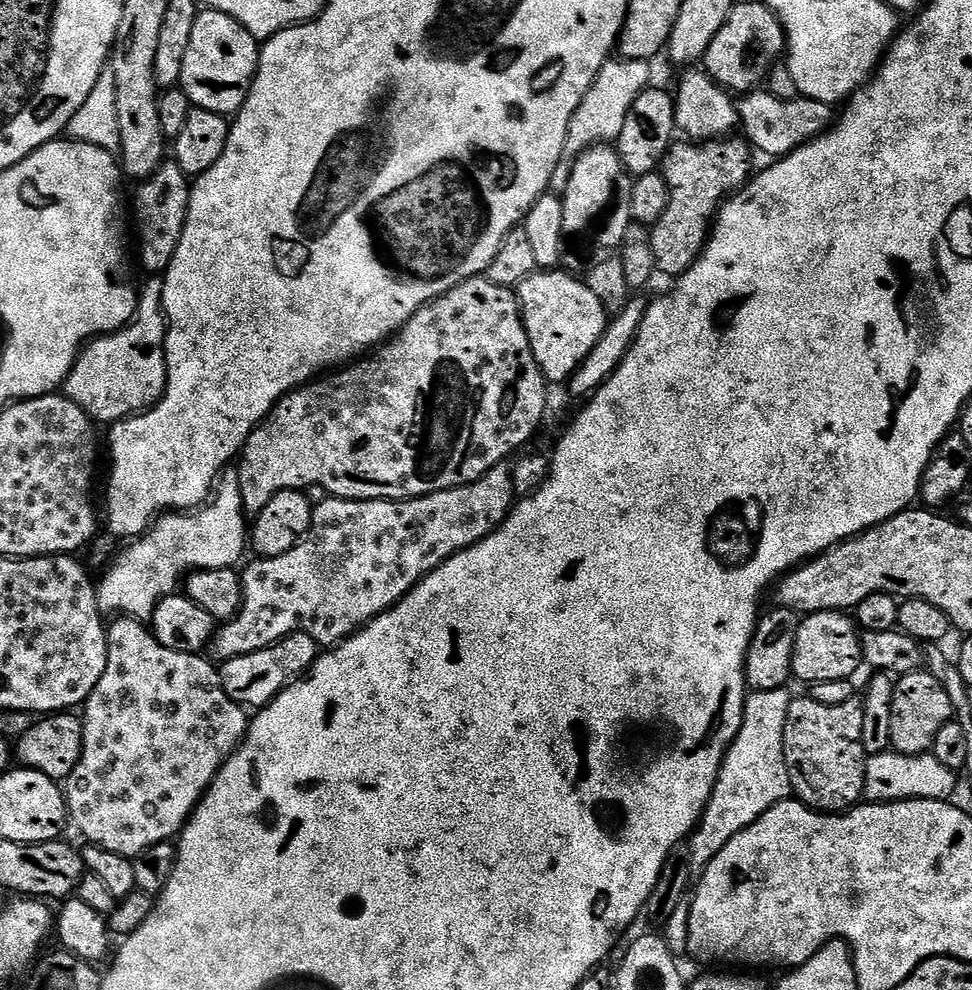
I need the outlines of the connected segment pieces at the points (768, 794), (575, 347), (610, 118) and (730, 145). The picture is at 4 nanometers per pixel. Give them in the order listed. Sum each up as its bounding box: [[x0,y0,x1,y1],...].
[[690,687,794,874],[518,270,610,385],[551,59,652,194],[650,138,754,278]]

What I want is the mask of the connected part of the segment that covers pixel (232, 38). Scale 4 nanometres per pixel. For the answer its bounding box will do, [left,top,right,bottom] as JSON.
[179,10,261,118]

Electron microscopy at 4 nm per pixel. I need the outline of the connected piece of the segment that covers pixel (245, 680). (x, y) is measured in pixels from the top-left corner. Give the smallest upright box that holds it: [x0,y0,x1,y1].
[218,632,318,710]

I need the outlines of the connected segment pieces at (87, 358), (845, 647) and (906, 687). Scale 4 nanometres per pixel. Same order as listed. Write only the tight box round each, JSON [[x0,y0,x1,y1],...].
[[62,274,168,426],[792,612,864,686],[890,670,954,756]]

